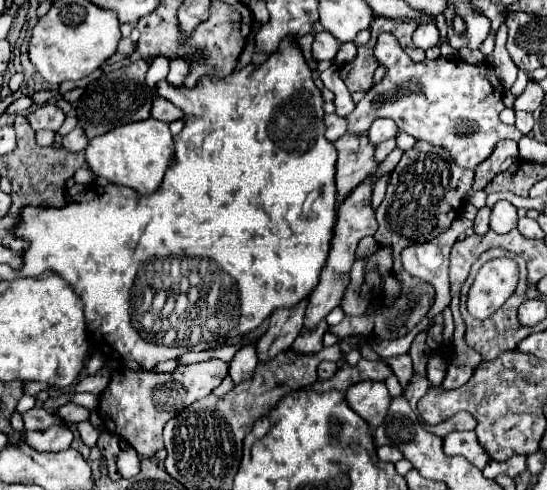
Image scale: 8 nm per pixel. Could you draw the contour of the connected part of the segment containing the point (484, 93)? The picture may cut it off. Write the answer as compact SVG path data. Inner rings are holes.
M391 33L379 35L373 47L373 57L387 69L387 73L345 117L349 123L347 131L351 135L367 135L373 119L387 117L397 123L399 131L449 149L453 161L469 169L475 169L477 163L485 161L497 141L521 139L521 133L515 127L503 125L499 121L499 113L505 109L501 101L503 85L489 63L469 65L459 57L437 57L433 61L425 59L421 63L415 63L399 47L397 37ZM403 85L407 87L407 91L399 91L399 87Z

